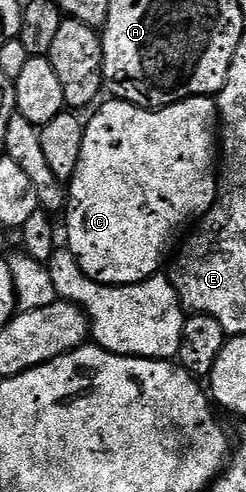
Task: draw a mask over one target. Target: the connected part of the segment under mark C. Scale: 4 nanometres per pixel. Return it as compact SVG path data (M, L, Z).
M210 96L185 98L158 110L145 110L130 102L109 101L103 101L93 111L90 122L88 118L85 123L80 164L68 183L64 242L92 280L105 286L131 286L155 277L175 245L174 237L181 235L195 220L201 220L217 200L220 119L217 101Z

